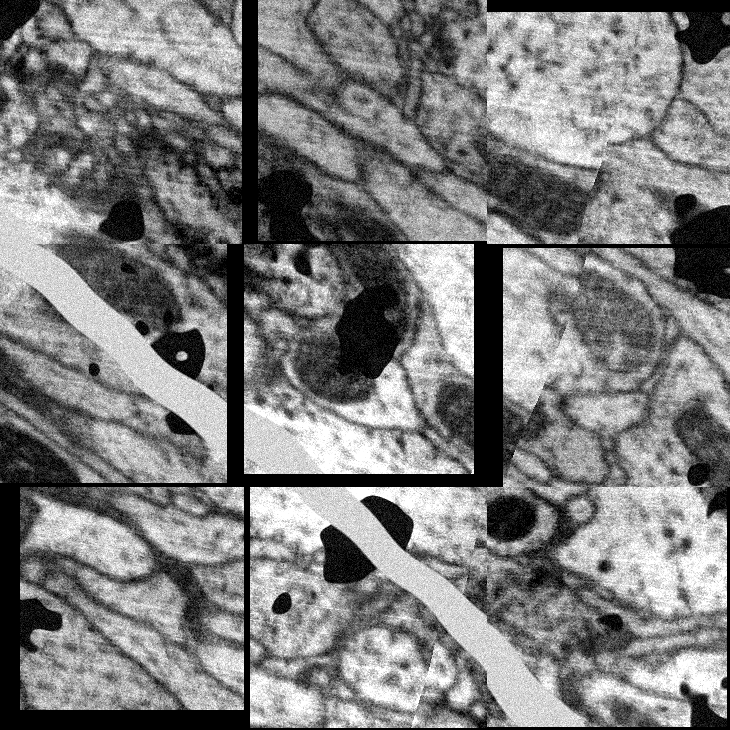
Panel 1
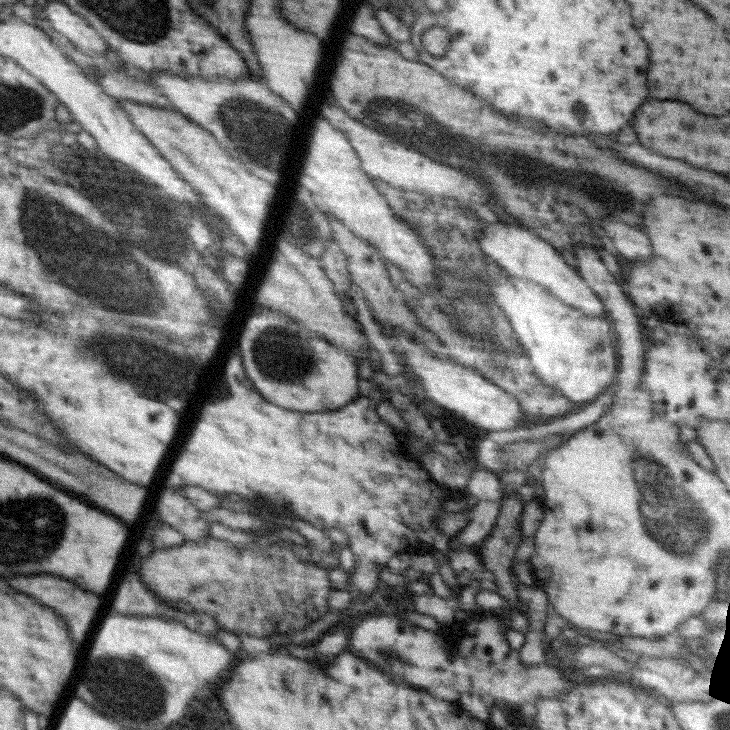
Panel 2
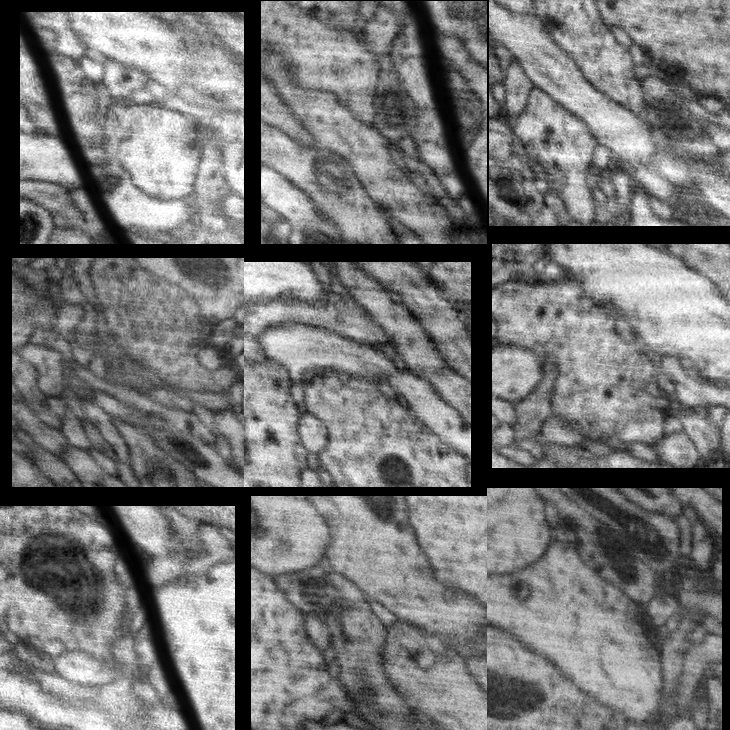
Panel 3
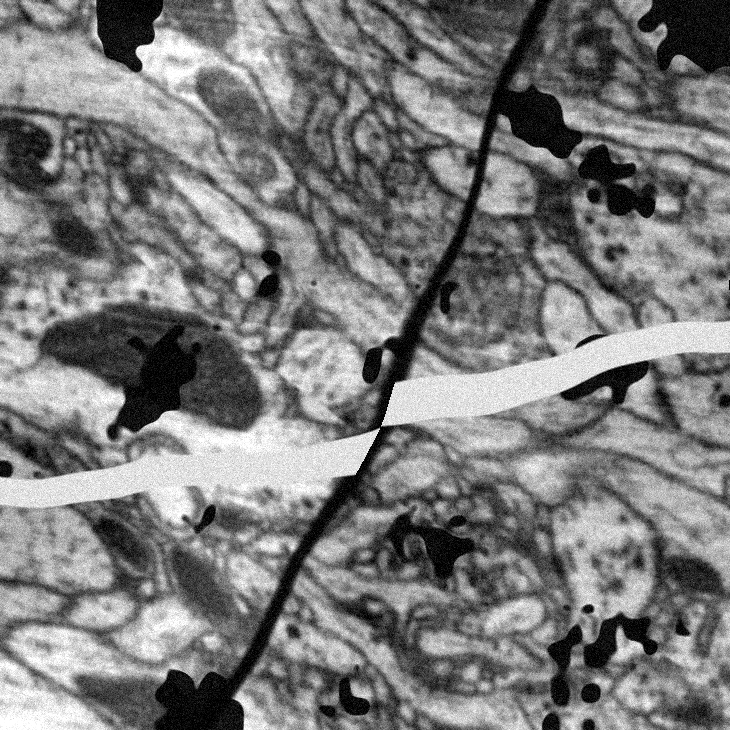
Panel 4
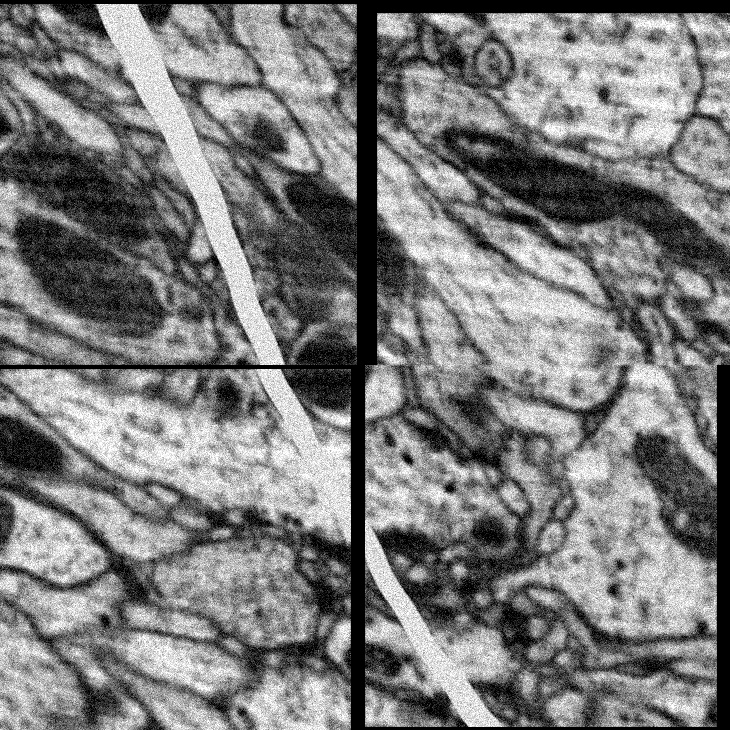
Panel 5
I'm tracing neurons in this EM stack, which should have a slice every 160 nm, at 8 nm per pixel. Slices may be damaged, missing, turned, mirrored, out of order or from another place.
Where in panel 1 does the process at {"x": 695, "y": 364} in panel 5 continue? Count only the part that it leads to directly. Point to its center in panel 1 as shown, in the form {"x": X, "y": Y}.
{"x": 726, "y": 343}

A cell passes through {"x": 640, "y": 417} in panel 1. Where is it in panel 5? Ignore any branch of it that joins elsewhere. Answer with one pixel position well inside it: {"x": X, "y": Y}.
{"x": 566, "y": 428}

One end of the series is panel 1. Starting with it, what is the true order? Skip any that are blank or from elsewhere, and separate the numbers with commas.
1, 5, 2, 4, 3

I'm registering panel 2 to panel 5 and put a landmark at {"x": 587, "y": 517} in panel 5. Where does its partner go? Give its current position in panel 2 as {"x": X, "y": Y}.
{"x": 566, "y": 519}

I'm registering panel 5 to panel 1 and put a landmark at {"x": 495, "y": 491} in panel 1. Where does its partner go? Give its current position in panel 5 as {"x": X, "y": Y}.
{"x": 485, "y": 508}

